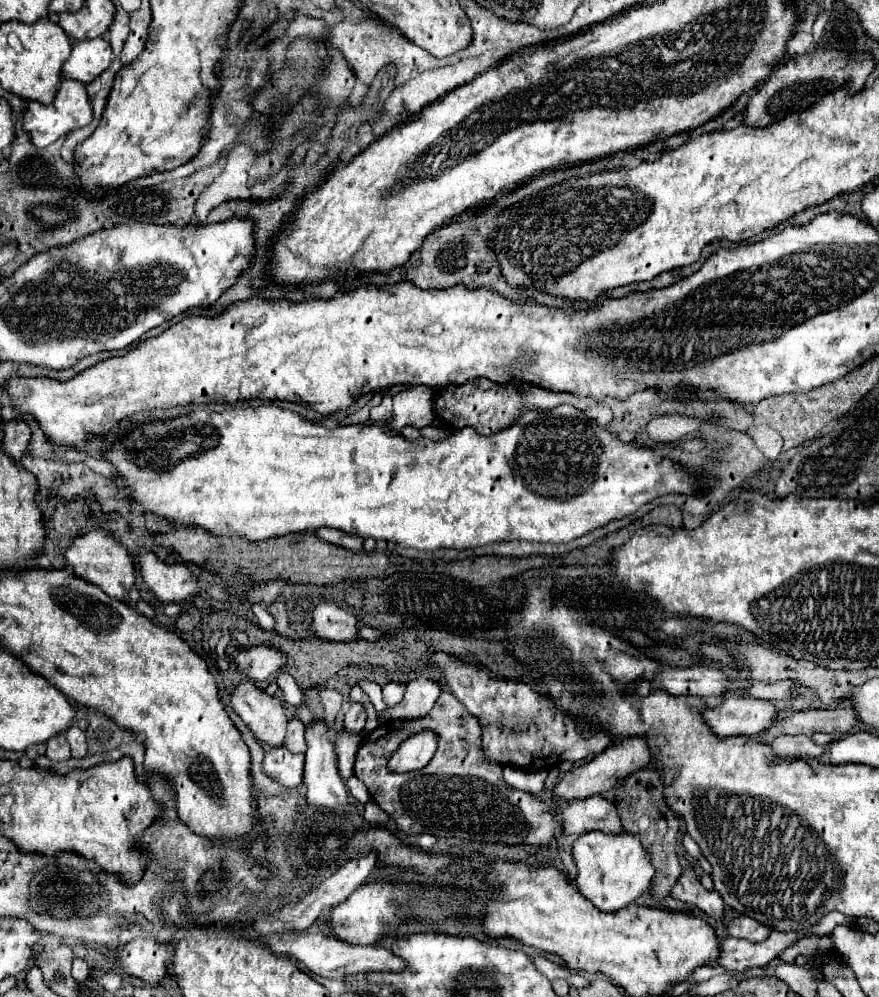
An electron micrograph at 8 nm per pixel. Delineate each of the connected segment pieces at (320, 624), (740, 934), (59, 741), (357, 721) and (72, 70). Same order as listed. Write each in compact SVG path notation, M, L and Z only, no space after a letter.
M322 602L310 622L310 630L316 638L322 640L332 640L332 642L352 642L356 640L356 626L358 620L354 614L338 608L336 604L326 604Z
M738 916L730 920L730 936L734 938L744 938L750 942L764 942L768 938L768 934L772 932L770 926L758 924L756 920L752 920L750 916Z
M58 736L58 738L46 742L46 758L56 760L56 762L70 758L70 746L66 742L66 736Z
M352 702L348 712L346 712L346 718L344 718L344 730L350 734L358 734L358 732L362 732L364 722L366 722L364 706L358 702Z
M104 38L80 40L74 42L72 54L64 60L60 74L64 78L88 84L96 80L110 62L112 62L112 52L110 44Z

